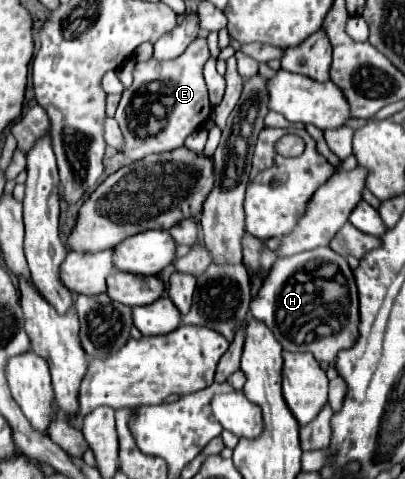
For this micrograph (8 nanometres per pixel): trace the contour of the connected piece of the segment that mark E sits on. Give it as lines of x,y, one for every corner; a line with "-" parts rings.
196,38
184,54
168,62
136,62
134,82
122,92
122,100
116,110
118,126
124,136
124,158
128,162
142,160
148,154
158,154
184,146
186,136
198,130
210,116
212,104
208,88
202,78
204,62
210,58
204,38

